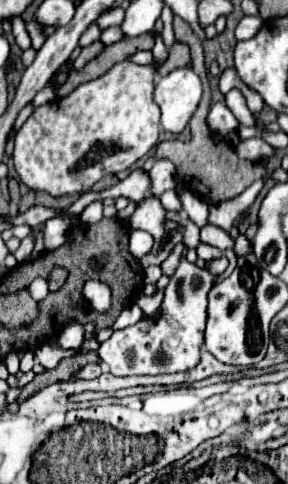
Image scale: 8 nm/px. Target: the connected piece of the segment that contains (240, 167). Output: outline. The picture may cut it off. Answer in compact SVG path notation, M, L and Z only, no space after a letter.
M175 17L173 29L175 29L175 39L183 41L183 43L187 43L191 47L191 67L193 67L193 71L203 81L203 99L201 99L201 103L199 103L199 107L193 113L193 119L189 123L189 127L191 127L191 141L189 143L183 143L179 139L161 141L157 145L157 149L155 149L155 159L169 159L169 161L173 161L175 167L177 167L179 181L183 183L183 187L199 193L209 203L221 203L221 201L227 201L227 199L233 199L233 197L241 195L253 181L261 179L267 173L267 169L261 163L241 159L223 139L219 139L215 133L209 131L205 117L207 117L209 105L211 105L211 91L209 91L207 69L205 69L205 63L203 63L201 41L199 41L199 37L191 31L191 27L181 17Z

